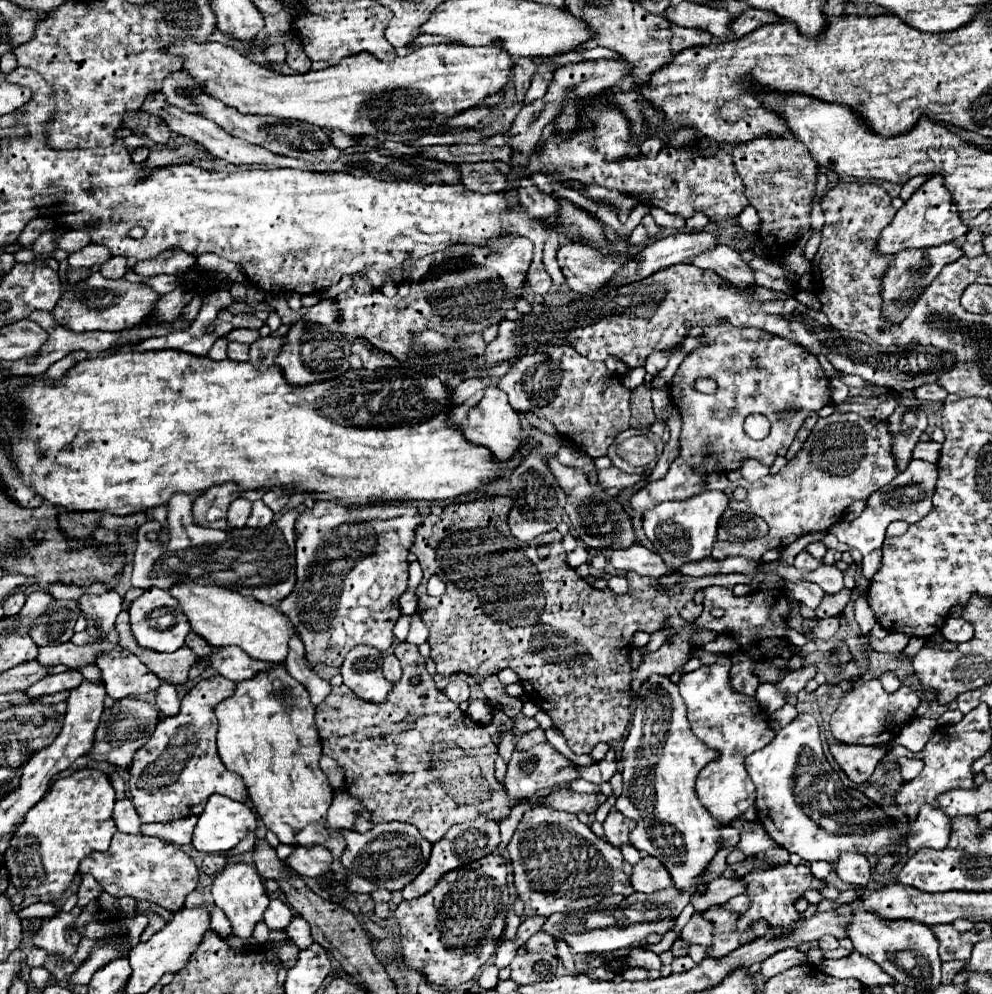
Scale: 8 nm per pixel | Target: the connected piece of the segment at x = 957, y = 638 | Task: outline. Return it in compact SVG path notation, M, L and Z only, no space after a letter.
M949 617L941 629L941 635L947 641L953 643L963 643L969 641L973 637L973 627L969 625L969 621L965 621L963 617Z

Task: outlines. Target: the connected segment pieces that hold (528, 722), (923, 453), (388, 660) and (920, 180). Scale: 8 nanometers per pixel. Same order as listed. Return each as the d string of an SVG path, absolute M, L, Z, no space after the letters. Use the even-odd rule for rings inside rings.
M523 713L517 715L513 722L514 727L519 729L523 733L530 732L536 728L541 728L540 725L534 719L534 717L528 717Z
M919 441L913 449L913 459L923 459L923 461L929 461L929 463L937 463L939 451L941 451L941 443L935 443L935 441L921 443Z
M385 655L385 661L383 661L383 673L389 681L397 681L401 677L401 663L397 661L395 655Z
M917 175L917 177L913 177L911 181L907 181L907 183L903 185L903 189L901 189L901 195L899 195L899 197L901 197L903 201L907 201L907 199L909 199L909 197L911 197L911 195L913 195L913 193L915 193L915 191L925 183L925 181L927 181L927 177L925 177L925 175Z

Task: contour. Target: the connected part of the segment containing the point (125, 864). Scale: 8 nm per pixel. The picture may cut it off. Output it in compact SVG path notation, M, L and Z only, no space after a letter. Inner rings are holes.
M115 833L107 851L93 851L91 855L87 855L85 861L81 861L79 871L93 875L101 883L101 887L117 899L129 895L137 901L155 903L171 913L179 913L183 909L185 897L197 887L199 879L199 871L193 859L173 843L157 837L125 833Z

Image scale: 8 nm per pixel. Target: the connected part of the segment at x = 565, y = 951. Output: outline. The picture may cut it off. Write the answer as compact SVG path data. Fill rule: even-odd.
M557 939L555 941L555 947L557 947L557 955L559 955L559 959L561 959L565 967L573 971L575 969L573 949L569 945L565 945L563 939Z

